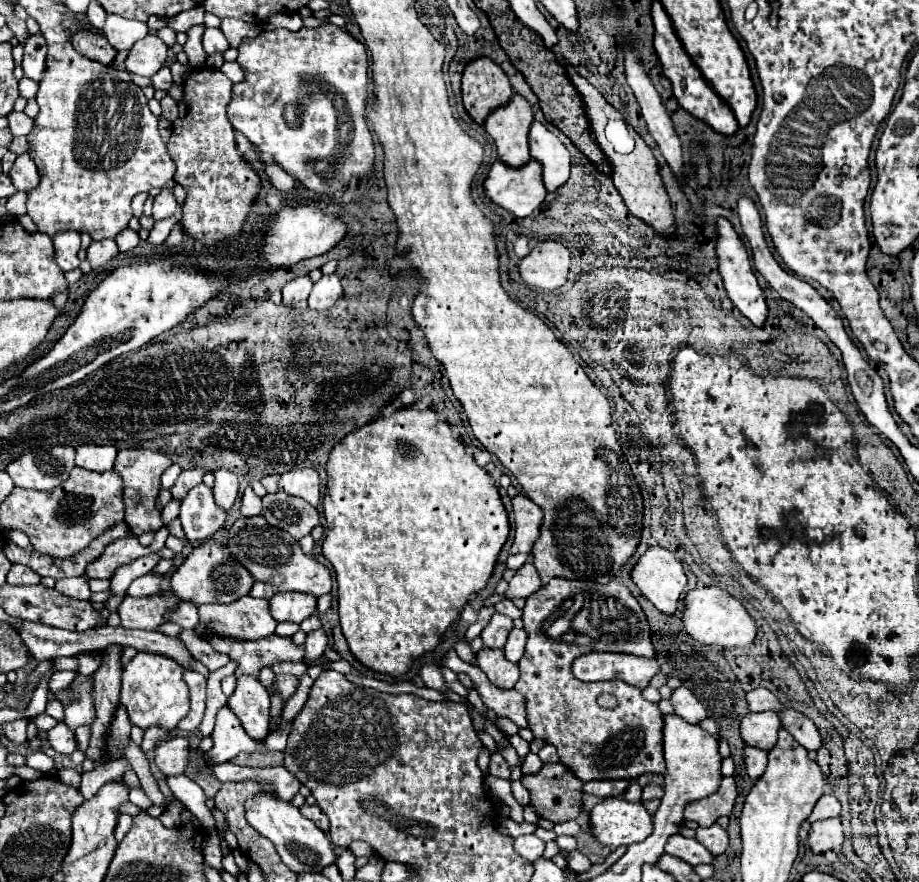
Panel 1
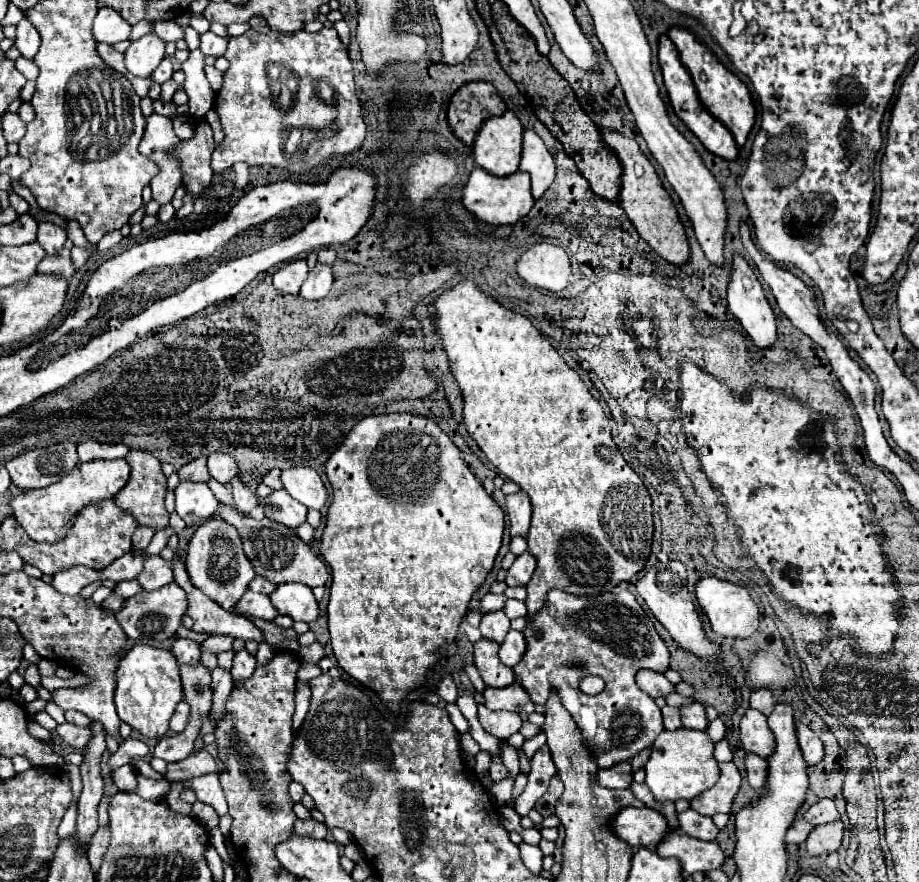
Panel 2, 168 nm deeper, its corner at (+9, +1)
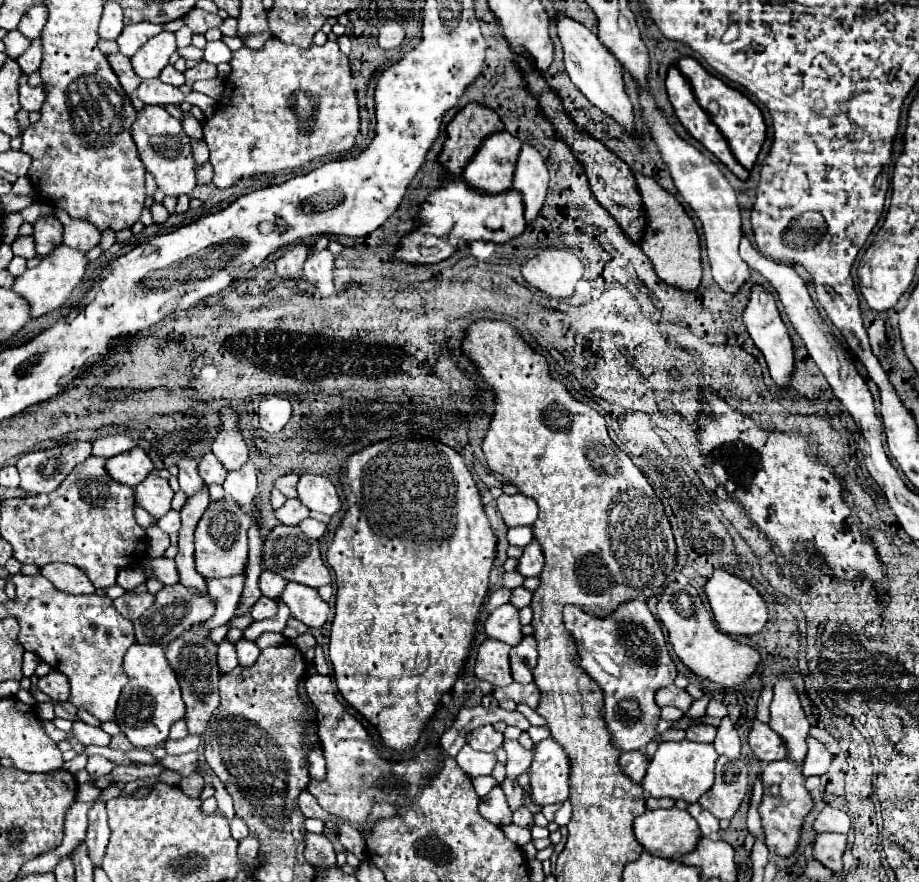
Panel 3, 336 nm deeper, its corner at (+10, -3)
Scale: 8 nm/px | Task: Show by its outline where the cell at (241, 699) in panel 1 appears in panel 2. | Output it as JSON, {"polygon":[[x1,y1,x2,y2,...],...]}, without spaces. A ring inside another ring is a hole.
{"polygon":[[241,648,239,652,235,652,235,658,233,658,233,668,231,668,233,680,249,678,249,674,253,674,255,666,257,666,255,654,249,654,245,648]]}

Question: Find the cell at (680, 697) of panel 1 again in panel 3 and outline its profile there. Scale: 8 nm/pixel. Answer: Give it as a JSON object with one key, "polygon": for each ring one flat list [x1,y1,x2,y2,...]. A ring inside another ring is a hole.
{"polygon":[[692,724,686,728,686,738,694,742,712,742,716,736,716,728,710,724]]}

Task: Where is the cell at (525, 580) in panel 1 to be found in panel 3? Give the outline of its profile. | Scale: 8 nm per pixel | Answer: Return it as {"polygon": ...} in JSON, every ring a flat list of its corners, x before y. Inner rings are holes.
{"polygon":[[530,542,526,548,524,548,524,554,522,558,518,560,518,566,516,566,516,572,522,574,524,578,532,578,532,576,538,576,540,570,544,566,544,556,542,556,542,550,538,546,538,542]]}

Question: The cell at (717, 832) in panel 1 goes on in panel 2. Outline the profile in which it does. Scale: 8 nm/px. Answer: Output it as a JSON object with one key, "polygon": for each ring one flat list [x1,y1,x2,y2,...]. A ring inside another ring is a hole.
{"polygon":[[685,810,679,814,679,826,685,834,699,838,699,840,715,840,717,836,717,826,713,824,713,820,709,816,697,814,695,810]]}

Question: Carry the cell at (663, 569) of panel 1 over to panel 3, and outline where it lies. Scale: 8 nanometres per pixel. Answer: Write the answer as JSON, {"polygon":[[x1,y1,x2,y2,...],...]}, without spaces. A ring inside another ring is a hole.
{"polygon":[[680,584,680,592,674,592,672,588,664,588,662,596,656,602,656,612,660,622,668,630,668,640,676,656,696,676,712,680,720,686,740,686,756,670,756,664,760,662,760,654,754,648,742,646,718,630,718,626,710,616,710,608,706,606,706,602,702,602,694,586]]}

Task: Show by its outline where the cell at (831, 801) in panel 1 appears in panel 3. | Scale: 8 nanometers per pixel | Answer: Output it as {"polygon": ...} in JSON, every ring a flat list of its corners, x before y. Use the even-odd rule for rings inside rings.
{"polygon":[[824,806,824,810,814,820,816,832,848,832,850,830,850,816,834,806]]}

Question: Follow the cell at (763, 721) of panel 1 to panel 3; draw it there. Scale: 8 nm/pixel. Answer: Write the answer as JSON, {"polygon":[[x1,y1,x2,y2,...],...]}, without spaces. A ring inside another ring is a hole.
{"polygon":[[754,720,748,734,748,746,762,762,784,760,784,742,780,742,778,734,772,734,772,728,768,724,760,724,758,720]]}

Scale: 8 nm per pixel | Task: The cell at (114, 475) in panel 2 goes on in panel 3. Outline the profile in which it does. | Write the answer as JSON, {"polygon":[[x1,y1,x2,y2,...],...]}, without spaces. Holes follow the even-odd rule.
{"polygon":[[132,448,130,452,106,460,106,472,110,474,110,478,130,488,140,484,144,480,144,474,150,474,152,470,154,466,142,448]]}

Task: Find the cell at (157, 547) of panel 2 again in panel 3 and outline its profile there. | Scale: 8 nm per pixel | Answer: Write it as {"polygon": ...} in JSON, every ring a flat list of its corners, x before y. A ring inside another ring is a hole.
{"polygon":[[170,510,166,516,162,516,158,520,158,526,166,534,178,534,180,532,180,514,174,512,174,510]]}

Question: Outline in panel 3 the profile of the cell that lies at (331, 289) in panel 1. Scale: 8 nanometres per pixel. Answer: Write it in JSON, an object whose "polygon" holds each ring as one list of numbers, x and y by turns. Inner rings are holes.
{"polygon":[[330,250,312,252,308,254,308,262,304,266,304,278,320,296,332,296,334,294,334,282,332,282,332,270,334,270,334,256]]}

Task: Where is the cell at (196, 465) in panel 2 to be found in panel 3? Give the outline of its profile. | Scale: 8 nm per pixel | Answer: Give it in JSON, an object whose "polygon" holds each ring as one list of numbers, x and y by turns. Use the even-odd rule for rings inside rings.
{"polygon":[[212,452,204,454,202,460,198,462,198,474,202,476,202,480,206,484,222,484,226,478,224,466,220,466,220,462,216,460,216,456]]}

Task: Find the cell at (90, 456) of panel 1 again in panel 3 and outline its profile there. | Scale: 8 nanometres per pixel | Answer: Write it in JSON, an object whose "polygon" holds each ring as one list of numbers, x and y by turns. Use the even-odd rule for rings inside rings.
{"polygon":[[116,434,116,436,106,436,106,438,98,438,92,444,92,456,100,456,100,458,112,458,118,456,122,452,128,452,136,446,136,442,130,436,124,434]]}

